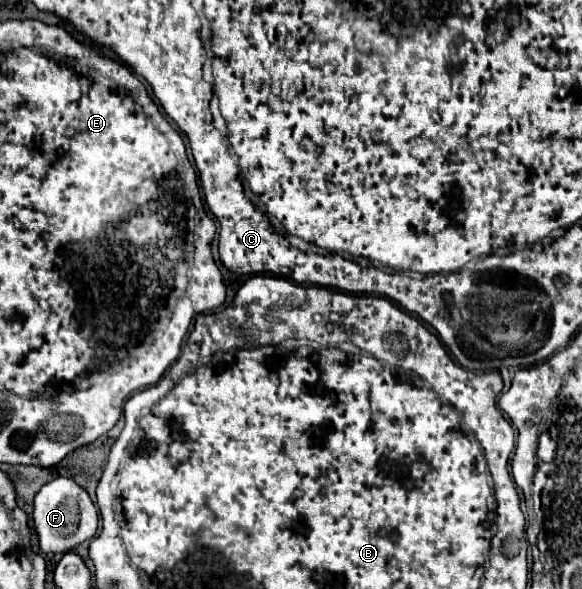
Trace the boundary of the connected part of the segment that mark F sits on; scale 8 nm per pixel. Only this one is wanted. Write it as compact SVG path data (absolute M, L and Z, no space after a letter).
M57 477L45 483L35 495L33 525L39 537L41 553L67 553L97 533L99 513L85 489L81 489L73 479Z

